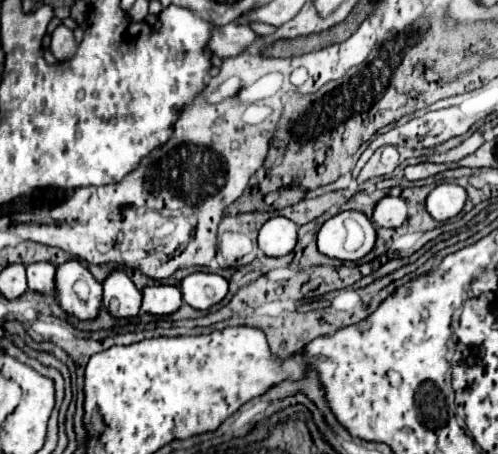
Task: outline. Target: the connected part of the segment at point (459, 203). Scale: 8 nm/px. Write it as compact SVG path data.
M439 184L429 192L425 200L425 208L437 222L445 222L463 210L465 200L467 200L467 192L461 186Z

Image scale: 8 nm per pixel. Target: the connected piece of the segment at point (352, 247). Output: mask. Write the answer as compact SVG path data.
M349 210L323 222L317 232L317 248L321 254L355 262L375 246L375 224L361 212Z

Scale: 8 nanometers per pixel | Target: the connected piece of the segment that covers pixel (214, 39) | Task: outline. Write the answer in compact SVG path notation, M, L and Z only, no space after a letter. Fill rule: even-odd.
M233 22L213 30L209 50L219 58L233 58L239 56L249 44L253 44L253 40L257 40L257 34L251 30L251 26L239 26Z

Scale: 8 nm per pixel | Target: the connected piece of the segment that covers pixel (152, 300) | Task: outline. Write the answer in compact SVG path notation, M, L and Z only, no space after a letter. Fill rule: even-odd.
M165 284L145 286L141 290L141 296L143 296L141 310L155 316L173 314L183 304L183 296L177 286L165 286Z

